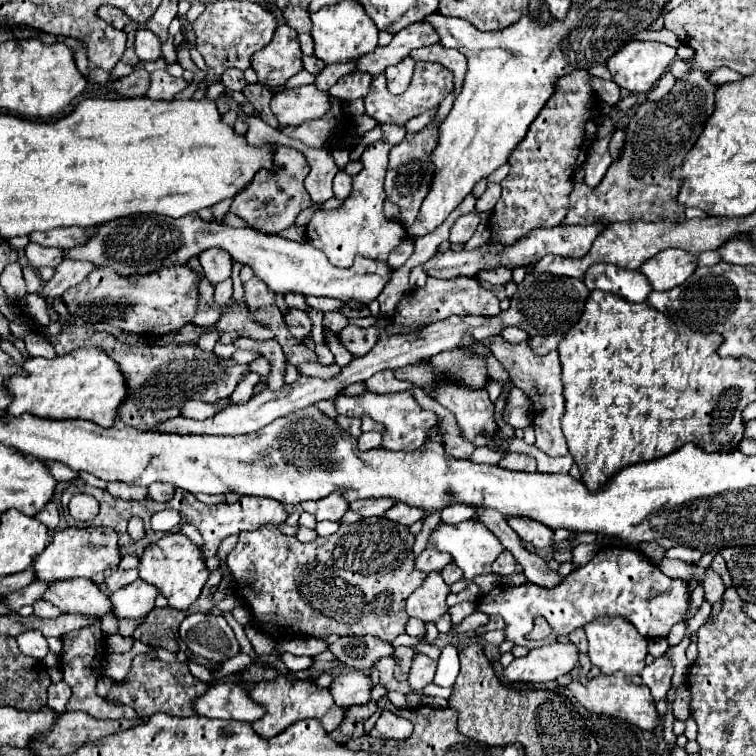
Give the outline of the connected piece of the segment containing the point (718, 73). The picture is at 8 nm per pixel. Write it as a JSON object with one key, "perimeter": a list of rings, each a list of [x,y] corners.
{"perimeter":[[[721,67],[714,71],[710,76],[709,80],[713,82],[713,84],[722,85],[726,82],[735,82],[742,80],[744,76],[734,70],[731,70],[727,67]]]}

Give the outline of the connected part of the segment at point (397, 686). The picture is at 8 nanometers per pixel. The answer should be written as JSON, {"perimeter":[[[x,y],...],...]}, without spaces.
{"perimeter":[[[391,656],[381,658],[381,660],[375,664],[375,668],[379,670],[379,678],[381,678],[381,682],[387,686],[387,690],[397,690],[397,692],[401,692],[401,694],[411,692],[411,686],[409,686],[407,682],[399,682],[399,680],[395,680],[395,676],[393,676],[395,660],[393,660]]]}

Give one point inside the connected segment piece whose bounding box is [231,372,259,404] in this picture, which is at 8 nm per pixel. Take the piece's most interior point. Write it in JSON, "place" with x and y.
{"place":[243,392]}

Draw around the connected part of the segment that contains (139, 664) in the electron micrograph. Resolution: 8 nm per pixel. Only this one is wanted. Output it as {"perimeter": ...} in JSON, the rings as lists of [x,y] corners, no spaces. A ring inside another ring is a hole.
{"perimeter":[[[137,654],[131,662],[129,674],[123,682],[115,682],[105,696],[105,700],[113,704],[131,706],[141,718],[149,718],[157,712],[165,712],[169,716],[193,716],[193,700],[203,696],[207,692],[207,684],[197,680],[191,672],[187,662],[161,662],[157,658],[151,658],[149,654]]]}

